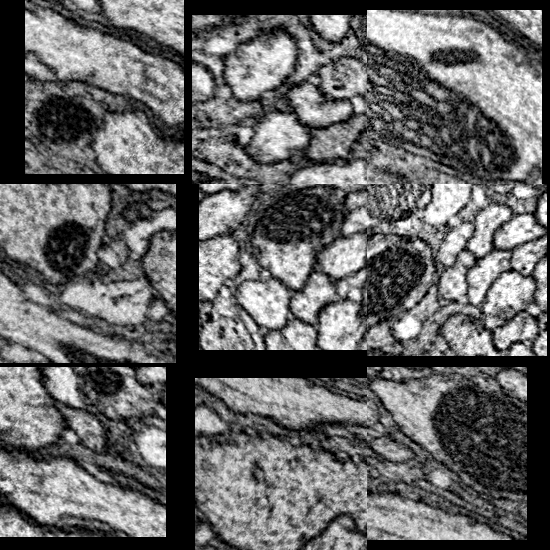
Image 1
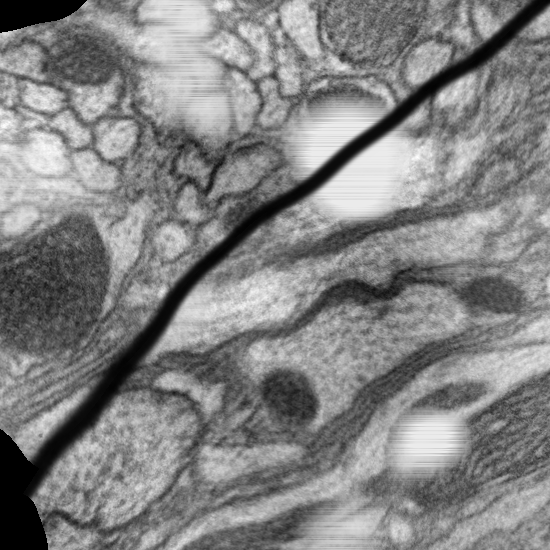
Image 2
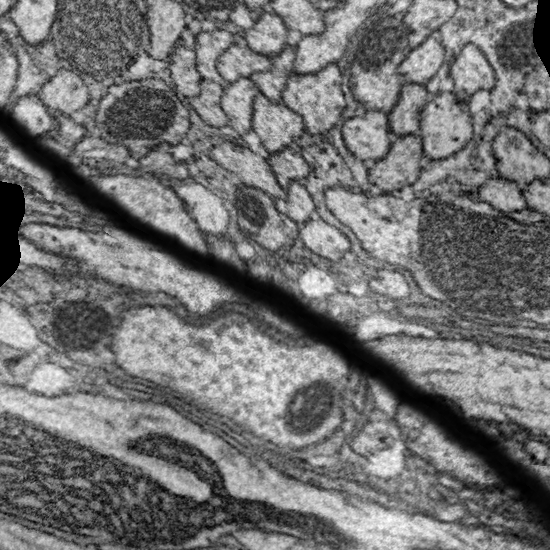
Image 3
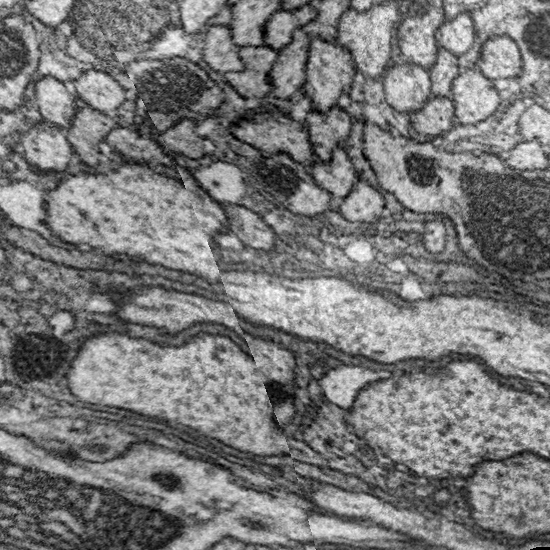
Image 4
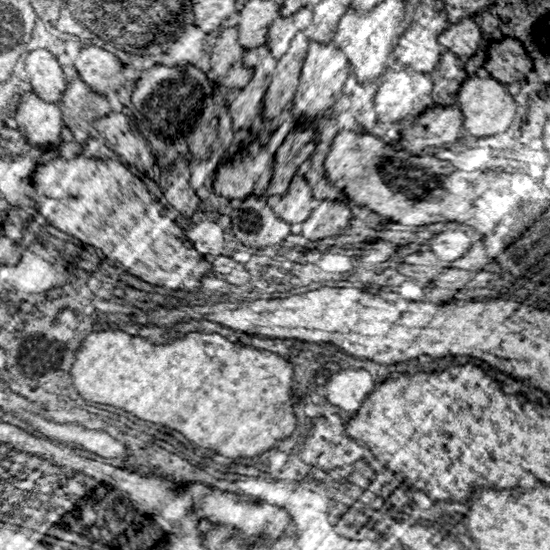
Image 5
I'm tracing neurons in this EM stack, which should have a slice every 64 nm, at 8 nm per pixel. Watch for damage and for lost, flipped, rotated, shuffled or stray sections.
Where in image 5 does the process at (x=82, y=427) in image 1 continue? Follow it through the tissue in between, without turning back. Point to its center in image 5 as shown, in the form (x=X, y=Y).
(x=224, y=268)

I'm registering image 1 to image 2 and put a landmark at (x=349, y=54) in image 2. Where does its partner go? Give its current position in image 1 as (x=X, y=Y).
(x=402, y=212)

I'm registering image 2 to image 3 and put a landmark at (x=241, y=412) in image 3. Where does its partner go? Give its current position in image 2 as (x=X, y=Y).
(x=356, y=378)

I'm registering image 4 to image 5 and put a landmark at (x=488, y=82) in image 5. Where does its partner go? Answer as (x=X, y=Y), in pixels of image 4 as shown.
(x=476, y=78)

